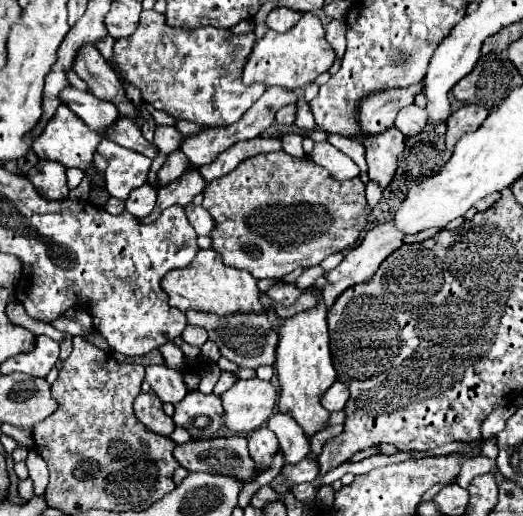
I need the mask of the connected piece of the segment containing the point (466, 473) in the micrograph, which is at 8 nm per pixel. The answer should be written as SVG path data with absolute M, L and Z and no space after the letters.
M485 456L459 458L459 466L461 466L461 470L459 470L459 476L457 476L457 484L463 486L463 488L469 486L471 478L475 474L487 474L487 472L491 472L491 474L495 474L497 484L503 484L503 480L505 480L505 476L499 472L497 464L493 460L487 460Z

